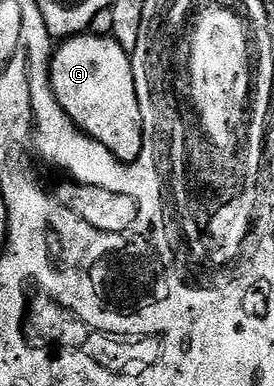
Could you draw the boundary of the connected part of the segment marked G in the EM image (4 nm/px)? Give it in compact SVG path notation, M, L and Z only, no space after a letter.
M78 35L68 38L61 50L51 57L51 84L53 96L62 107L62 111L73 121L81 132L98 141L103 147L114 154L120 162L134 162L140 155L144 142L135 140L136 136L144 135L142 129L143 101L137 98L139 81L134 75L131 57L123 51L123 47L112 36L89 37Z

